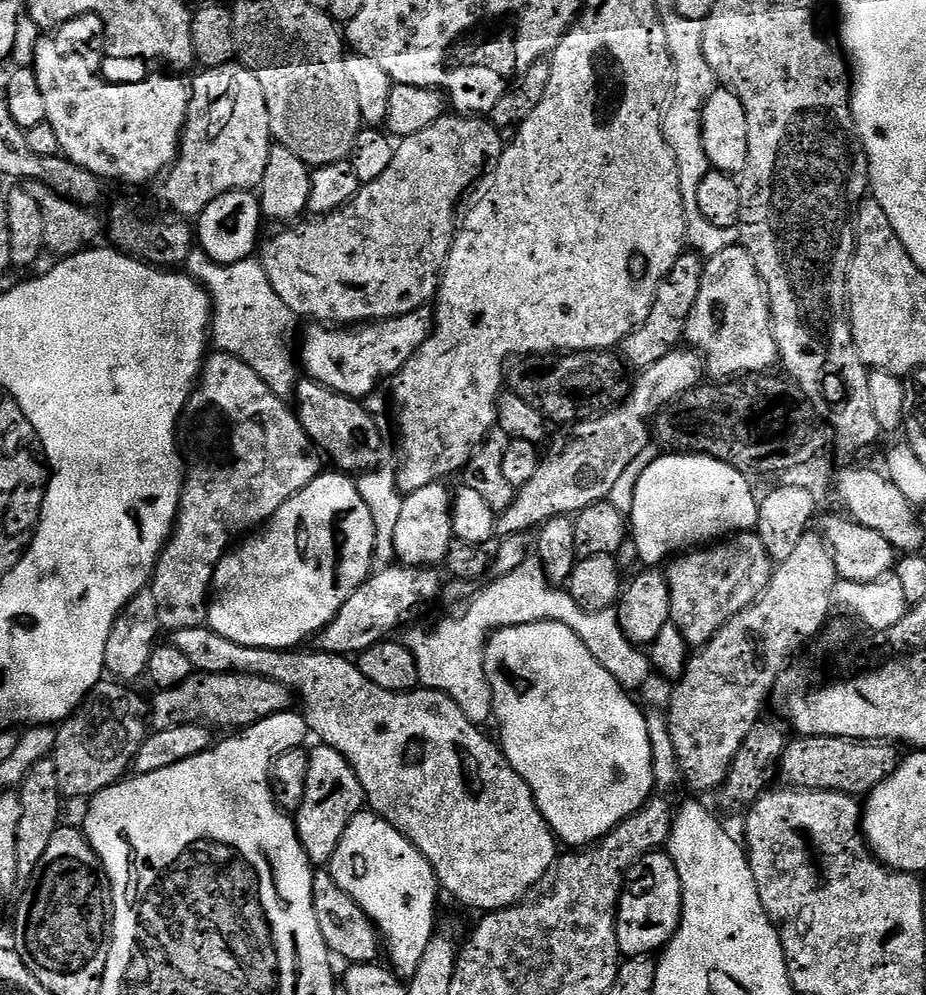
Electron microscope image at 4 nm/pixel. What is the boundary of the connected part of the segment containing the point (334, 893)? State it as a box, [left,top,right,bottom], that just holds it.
[312,870,382,965]

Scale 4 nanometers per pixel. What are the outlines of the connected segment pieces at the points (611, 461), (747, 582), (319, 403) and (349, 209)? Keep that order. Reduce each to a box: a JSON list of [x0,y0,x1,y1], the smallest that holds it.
[[497,350,705,537],[666,530,774,646],[294,379,384,474],[258,114,506,326]]

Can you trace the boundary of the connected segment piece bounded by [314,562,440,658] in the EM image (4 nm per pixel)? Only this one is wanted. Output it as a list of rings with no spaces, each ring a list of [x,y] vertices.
[[[399,562],[381,572],[373,571],[360,583],[358,590],[342,602],[342,610],[338,610],[332,621],[318,633],[315,647],[321,652],[352,658],[381,640],[389,639],[395,628],[403,629],[419,621],[416,619],[435,602],[440,592],[440,576],[436,572],[439,571],[435,567],[405,566]]]

